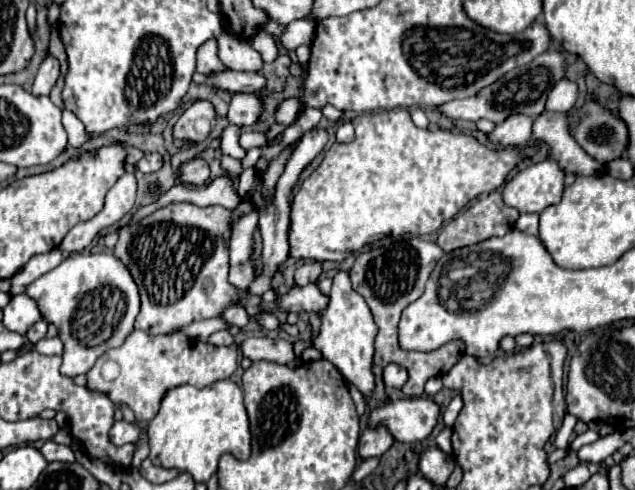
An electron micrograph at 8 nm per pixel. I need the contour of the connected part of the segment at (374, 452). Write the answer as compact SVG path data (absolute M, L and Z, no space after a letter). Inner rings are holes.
M376 427L376 431L364 431L358 441L358 455L360 459L370 459L370 457L382 457L388 447L394 443L392 435L384 431L384 427Z

